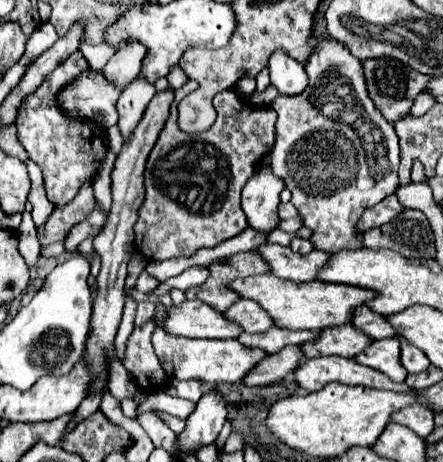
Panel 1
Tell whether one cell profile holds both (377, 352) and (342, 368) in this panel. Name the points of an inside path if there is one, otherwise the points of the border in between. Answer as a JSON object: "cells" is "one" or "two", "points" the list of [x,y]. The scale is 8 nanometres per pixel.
{"cells":"two","points":[[354,358],[362,365],[367,365],[372,369],[376,369],[376,371],[381,371],[392,381],[398,383],[405,381]]}

